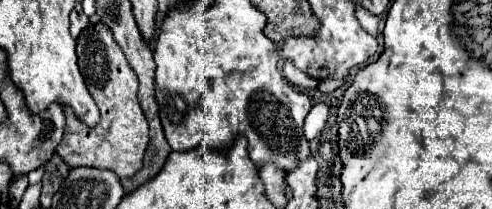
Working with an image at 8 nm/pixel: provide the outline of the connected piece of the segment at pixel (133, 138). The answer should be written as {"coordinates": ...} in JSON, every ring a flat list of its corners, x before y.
{"coordinates":[[97,22,87,26,77,38,77,56,81,74,87,78,87,88,99,106,101,120,97,126,85,126,69,106,63,108,65,130,63,142,57,146,57,154,71,166,95,166,109,168,119,178,133,176,143,162,143,154,149,144,149,126,143,116,143,110,137,102,139,80,133,74,133,68,127,64,121,46,115,42,113,34,105,24]]}

